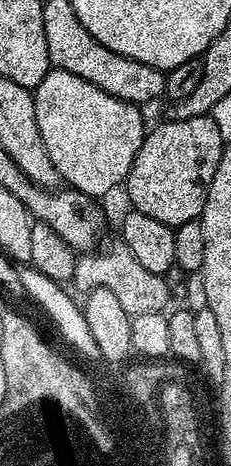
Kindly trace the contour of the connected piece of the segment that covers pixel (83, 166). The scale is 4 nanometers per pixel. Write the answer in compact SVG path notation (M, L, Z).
M51 67L50 73L38 83L38 87L33 89L33 93L34 105L36 106L36 126L40 126L40 138L44 138L44 150L48 150L48 158L52 158L52 166L56 166L56 170L62 175L63 181L76 191L95 198L101 198L107 192L117 189L125 181L127 174L130 173L132 162L142 145L144 135L144 127L142 128L143 109L137 104L129 104L120 98L112 98L112 94L104 94L104 90L92 86L92 82L84 82L84 78L76 78L76 74L68 74L68 70L60 70L55 67Z

